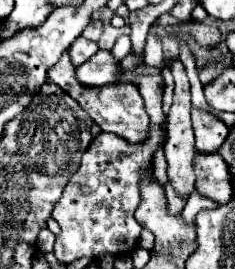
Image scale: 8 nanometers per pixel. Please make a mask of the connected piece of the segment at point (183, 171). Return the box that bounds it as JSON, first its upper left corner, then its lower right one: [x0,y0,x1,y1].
[166,61,196,199]

